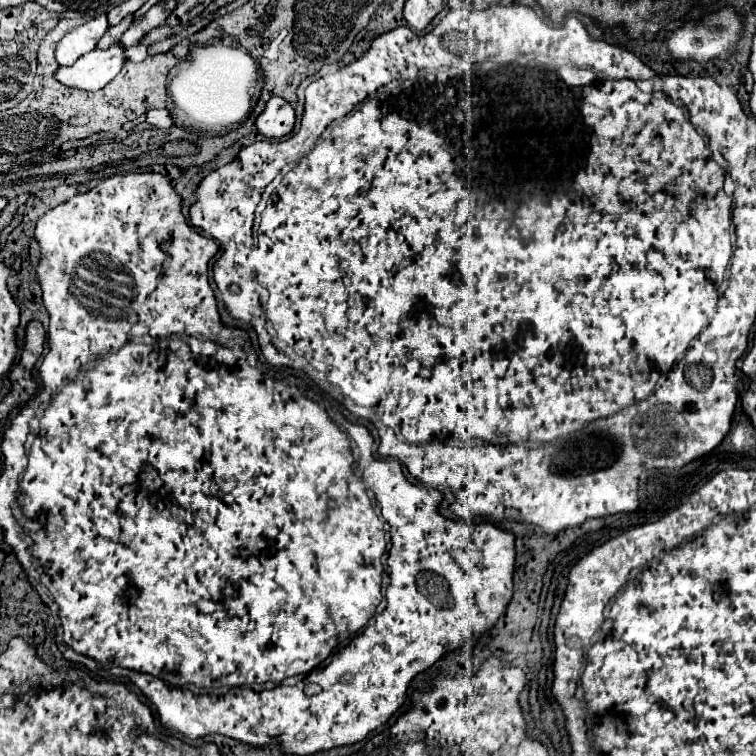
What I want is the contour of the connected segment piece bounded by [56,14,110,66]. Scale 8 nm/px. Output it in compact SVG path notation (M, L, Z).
M100 14L94 20L86 22L84 26L74 28L72 32L68 32L62 42L56 48L56 60L60 66L70 66L76 62L76 58L80 58L82 54L90 52L96 48L98 40L104 36L104 32L108 30L108 16Z

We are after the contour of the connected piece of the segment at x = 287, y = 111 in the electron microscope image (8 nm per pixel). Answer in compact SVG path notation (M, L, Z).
M274 96L268 100L264 112L256 118L256 128L266 138L282 138L292 132L294 122L296 122L294 108L286 100Z

